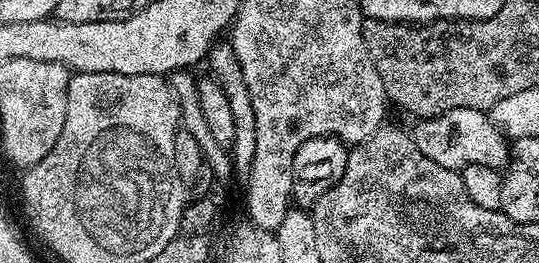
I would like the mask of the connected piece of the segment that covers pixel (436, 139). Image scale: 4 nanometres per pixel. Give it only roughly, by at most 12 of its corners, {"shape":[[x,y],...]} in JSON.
{"shape":[[452,108],[413,123],[440,168],[502,170],[512,146],[489,113]]}

